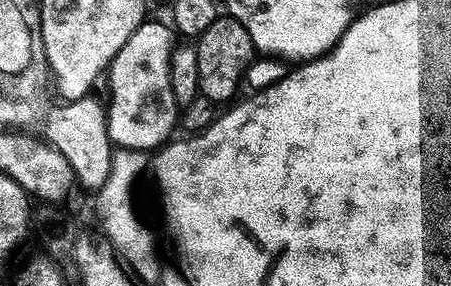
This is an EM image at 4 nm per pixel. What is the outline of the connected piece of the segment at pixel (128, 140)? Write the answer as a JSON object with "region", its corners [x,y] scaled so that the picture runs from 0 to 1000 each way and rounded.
{"region":[[[339,63],[324,66],[299,119],[273,147],[273,175],[255,189],[237,241],[242,395],[233,406],[231,458],[259,517],[297,517],[302,531],[328,535],[359,514],[386,472],[384,444],[395,444],[397,367],[381,336],[375,255],[388,112],[366,84]]]}

